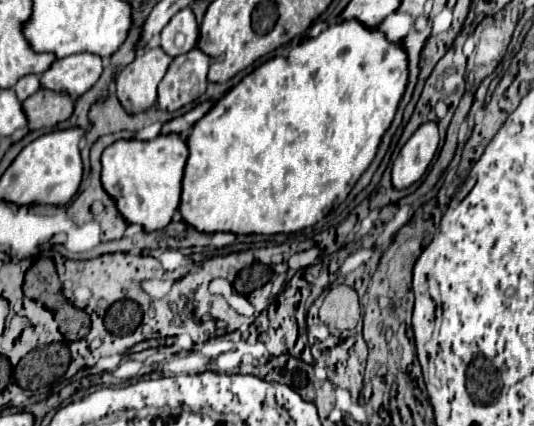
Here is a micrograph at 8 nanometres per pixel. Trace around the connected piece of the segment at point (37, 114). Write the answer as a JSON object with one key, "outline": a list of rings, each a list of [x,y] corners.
{"outline":[[[40,88],[34,96],[22,102],[22,108],[28,116],[30,130],[38,128],[52,128],[58,122],[64,122],[74,112],[74,98],[66,92],[54,92],[48,88]]]}

